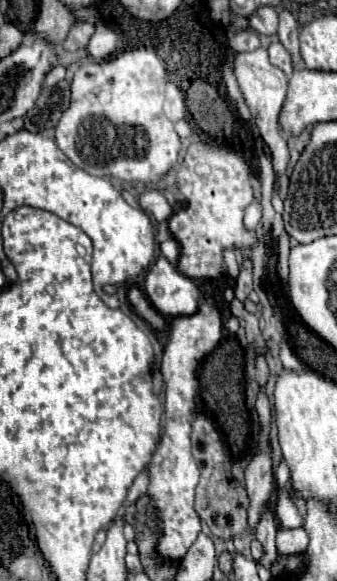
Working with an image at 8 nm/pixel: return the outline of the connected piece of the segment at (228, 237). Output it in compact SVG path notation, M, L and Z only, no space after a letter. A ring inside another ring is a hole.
M185 116L173 122L173 128L181 142L181 152L179 152L177 162L163 174L164 179L161 178L159 182L125 182L125 180L109 176L107 180L113 184L115 190L121 192L123 200L131 208L137 208L137 210L142 210L138 197L145 190L155 188L163 192L164 186L177 185L179 192L187 200L187 206L169 218L169 230L181 248L177 268L181 270L181 274L189 278L213 280L213 278L219 278L225 270L223 268L225 250L243 250L243 248L253 248L259 244L257 232L247 230L243 224L245 208L253 200L253 188L249 184L249 166L243 160L243 156L227 144L215 144L215 142L205 142L205 140L194 142L198 134L191 128Z

